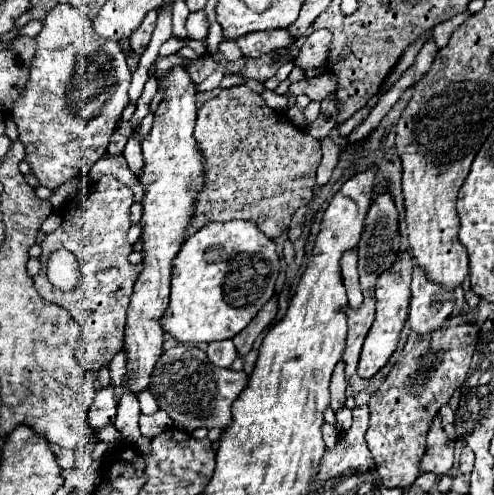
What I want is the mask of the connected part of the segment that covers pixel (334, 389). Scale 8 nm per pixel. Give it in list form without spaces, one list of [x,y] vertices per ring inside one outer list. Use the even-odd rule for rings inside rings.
[[[340,360],[334,368],[332,382],[330,382],[330,404],[334,412],[344,406],[344,400],[346,400],[346,376],[344,376],[344,362]]]

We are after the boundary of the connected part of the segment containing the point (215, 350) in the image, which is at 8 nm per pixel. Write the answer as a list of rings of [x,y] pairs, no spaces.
[[[220,340],[220,342],[208,344],[206,354],[208,354],[210,362],[214,362],[220,368],[230,368],[232,362],[238,358],[238,352],[236,352],[232,340]]]

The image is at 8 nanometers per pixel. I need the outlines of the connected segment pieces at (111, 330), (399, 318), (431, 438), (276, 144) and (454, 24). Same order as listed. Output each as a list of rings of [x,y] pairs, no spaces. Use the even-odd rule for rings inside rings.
[[[102,176],[94,190],[86,196],[86,200],[72,212],[68,212],[62,220],[62,226],[48,234],[42,242],[42,256],[40,256],[40,272],[34,278],[38,294],[42,298],[56,302],[70,310],[78,326],[82,328],[76,346],[76,360],[82,370],[94,372],[94,388],[100,390],[98,372],[102,366],[108,366],[112,358],[122,350],[124,344],[124,324],[126,324],[126,308],[130,304],[130,294],[134,282],[140,276],[140,270],[128,262],[132,254],[132,244],[126,240],[126,234],[132,226],[130,222],[130,206],[134,202],[132,190],[122,184],[114,176]],[[54,250],[70,250],[78,264],[80,264],[80,284],[74,292],[60,292],[56,290],[46,278],[46,262]]]
[[[400,254],[398,262],[380,274],[378,282],[376,282],[376,320],[366,336],[362,354],[360,354],[360,364],[358,364],[358,376],[360,378],[372,378],[380,368],[384,368],[390,360],[390,356],[394,354],[394,350],[398,348],[398,340],[400,340],[400,332],[404,328],[406,316],[408,316],[408,304],[410,304],[410,276],[412,276],[412,268],[414,262],[408,254]]]
[[[440,416],[432,422],[428,434],[428,450],[422,458],[422,472],[434,472],[444,476],[454,466],[454,442],[450,442],[442,430]]]
[[[248,86],[222,90],[216,98],[208,100],[198,110],[194,138],[198,150],[204,156],[206,172],[204,172],[204,186],[196,196],[194,216],[186,226],[186,238],[196,234],[202,226],[210,222],[228,222],[236,218],[252,220],[272,240],[276,240],[282,232],[288,232],[294,212],[312,198],[316,184],[316,168],[322,160],[320,140],[312,138],[306,130],[282,118],[262,100],[260,94],[252,92]]]
[[[464,12],[464,14],[458,14],[458,16],[446,20],[444,24],[438,24],[438,26],[434,28],[434,36],[432,36],[434,42],[436,42],[436,46],[438,46],[438,48],[444,48],[444,46],[448,44],[448,40],[450,40],[452,30],[458,28],[458,26],[468,18],[468,16],[470,16],[470,12]]]

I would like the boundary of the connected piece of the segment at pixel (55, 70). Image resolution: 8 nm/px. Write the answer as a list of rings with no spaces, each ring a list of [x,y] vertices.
[[[58,4],[54,10],[50,10],[50,14],[46,16],[44,20],[44,28],[42,32],[36,36],[36,42],[38,42],[38,48],[36,48],[36,54],[34,54],[34,60],[32,60],[32,68],[30,68],[30,80],[28,84],[24,86],[22,94],[18,96],[18,100],[14,102],[12,106],[12,116],[14,116],[14,122],[18,126],[18,136],[20,140],[24,142],[26,146],[26,162],[32,166],[32,174],[38,178],[38,182],[50,190],[56,190],[58,186],[62,186],[64,182],[80,176],[82,172],[86,172],[90,166],[94,166],[108,150],[108,144],[110,144],[110,136],[114,134],[118,122],[120,122],[120,116],[122,116],[122,110],[124,106],[128,104],[128,88],[130,88],[130,80],[132,80],[132,72],[128,70],[128,64],[126,64],[126,54],[120,50],[120,42],[114,42],[114,40],[106,40],[106,46],[100,46],[98,40],[94,38],[94,32],[92,32],[92,22],[80,12],[80,10],[74,10],[74,6],[66,6],[66,4]]]

